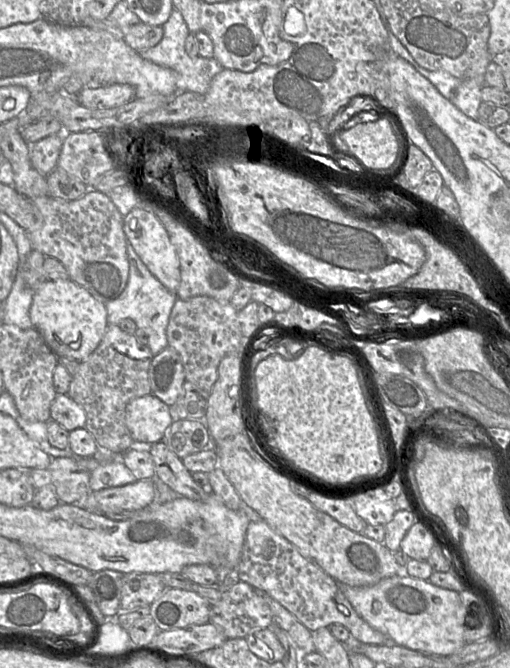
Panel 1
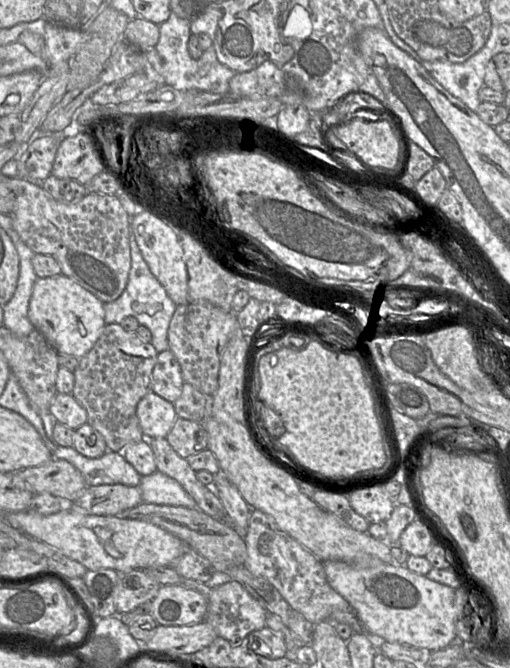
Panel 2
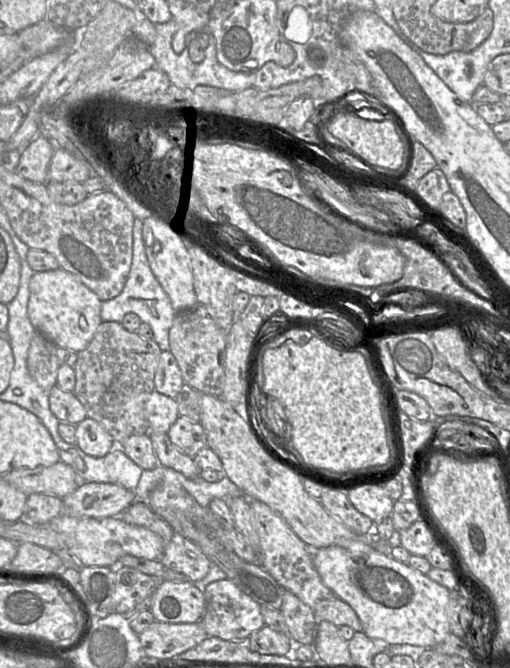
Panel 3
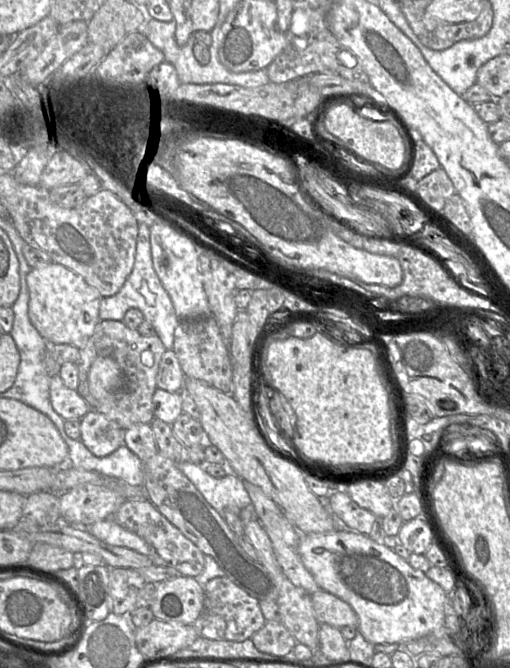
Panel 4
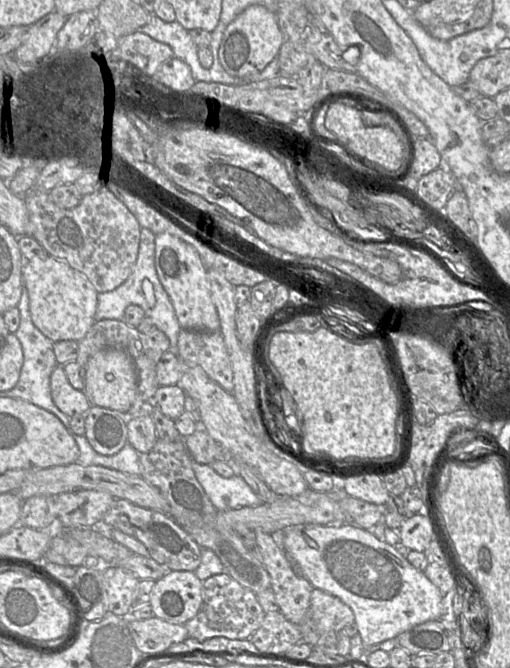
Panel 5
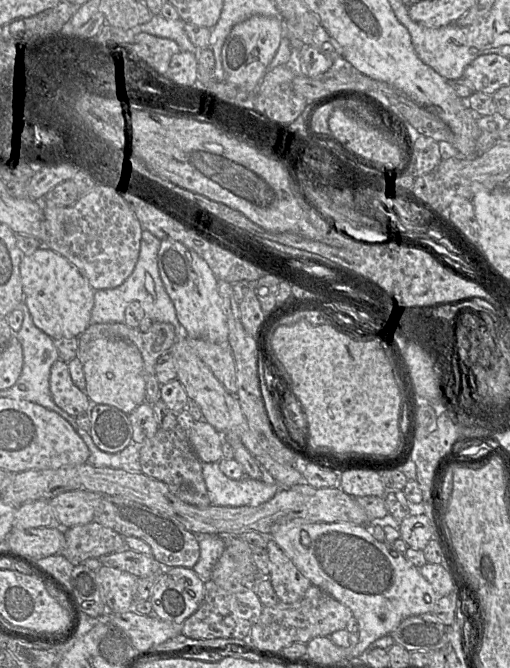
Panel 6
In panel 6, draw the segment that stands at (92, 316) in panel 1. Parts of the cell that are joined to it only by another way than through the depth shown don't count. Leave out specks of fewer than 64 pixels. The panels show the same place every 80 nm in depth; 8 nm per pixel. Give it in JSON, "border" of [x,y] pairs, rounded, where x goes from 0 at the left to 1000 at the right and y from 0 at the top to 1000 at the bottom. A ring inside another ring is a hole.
{"border":[[[80,368],[65,380],[43,385],[39,415],[47,454],[65,484],[104,509],[151,506],[175,488],[184,434],[129,386]]]}

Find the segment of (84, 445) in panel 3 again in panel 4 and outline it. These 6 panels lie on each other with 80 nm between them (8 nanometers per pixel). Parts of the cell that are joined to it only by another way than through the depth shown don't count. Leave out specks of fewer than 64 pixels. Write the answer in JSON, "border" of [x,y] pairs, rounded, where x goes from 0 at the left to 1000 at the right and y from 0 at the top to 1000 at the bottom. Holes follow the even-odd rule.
{"border":[[[176,612],[157,638],[157,659],[190,684],[212,683],[243,665],[245,644],[196,617]]]}

